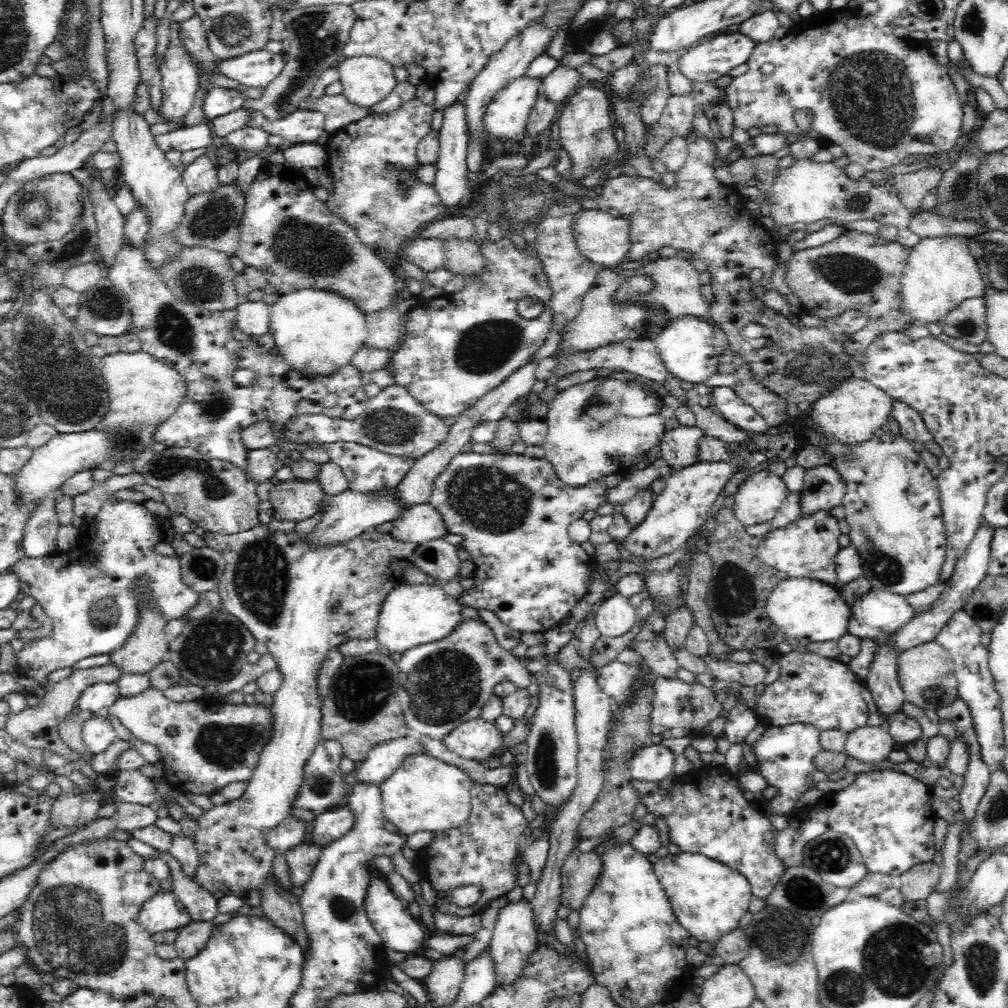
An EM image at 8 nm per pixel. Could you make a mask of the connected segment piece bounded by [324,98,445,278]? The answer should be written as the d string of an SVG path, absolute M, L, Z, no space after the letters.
M414 98L404 102L384 117L368 114L358 122L350 122L348 126L344 126L342 130L334 134L331 134L329 130L331 140L324 146L328 151L328 167L330 167L328 175L332 179L334 188L334 194L330 194L326 201L329 210L357 231L359 242L362 242L362 245L371 249L384 248L387 256L383 262L402 278L406 277L397 264L396 256L401 256L404 246L415 238L425 226L436 221L438 214L445 210L435 188L422 184L416 178L417 170L420 168L417 163L417 148L422 138L431 132L430 124L433 113L432 104L425 104Z

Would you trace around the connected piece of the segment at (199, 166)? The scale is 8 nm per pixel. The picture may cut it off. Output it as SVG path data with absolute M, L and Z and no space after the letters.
M212 152L200 155L191 164L185 166L181 175L190 192L189 196L214 193L219 186L218 167Z

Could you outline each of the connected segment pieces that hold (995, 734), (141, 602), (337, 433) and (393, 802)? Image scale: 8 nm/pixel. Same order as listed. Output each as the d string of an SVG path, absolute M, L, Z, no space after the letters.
M957 610L940 630L934 640L949 650L955 664L955 678L958 680L957 694L970 708L974 729L982 754L982 761L990 772L998 769L1006 756L1005 737L1003 734L1001 697L995 690L993 676L989 670L989 652L980 643L983 630L966 610Z
M145 576L132 582L132 591L138 597L138 607L140 607L138 624L134 626L134 632L126 638L126 644L119 647L118 650L114 650L111 654L110 662L120 669L122 675L132 674L144 676L149 675L154 669L154 666L167 660L170 638L164 633L164 626L166 626L169 620L163 617L155 602L149 598L149 588L147 588Z
M399 384L386 386L378 395L366 401L365 409L353 421L335 419L324 415L303 414L292 417L283 426L283 437L290 442L308 444L330 444L330 442L358 442L394 456L409 456L414 460L432 452L436 446L444 444L450 426L442 417L425 409L416 398L408 394L408 389Z
M425 753L406 756L402 766L379 786L384 817L398 828L404 839L420 830L434 834L458 828L470 818L470 787L474 783L462 767L442 762Z

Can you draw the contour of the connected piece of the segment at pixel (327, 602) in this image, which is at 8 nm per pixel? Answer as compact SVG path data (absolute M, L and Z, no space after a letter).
M260 523L250 530L230 535L205 532L203 538L206 546L217 550L226 559L225 571L217 588L223 609L246 626L255 640L266 644L283 679L282 686L272 698L274 736L262 750L252 776L246 781L247 789L238 799L196 814L200 828L193 839L199 862L196 874L190 879L220 899L229 894L244 897L252 888L260 890L269 881L276 852L266 844L265 838L270 830L293 814L306 762L323 740L323 702L317 686L322 662L328 651L336 649L338 645L354 639L370 640L376 636L380 606L390 590L394 590L400 582L405 582L402 566L411 565L409 557L415 551L415 546L408 542L398 542L388 533L369 530L338 546L311 546L304 536L294 531L272 532L267 524Z

